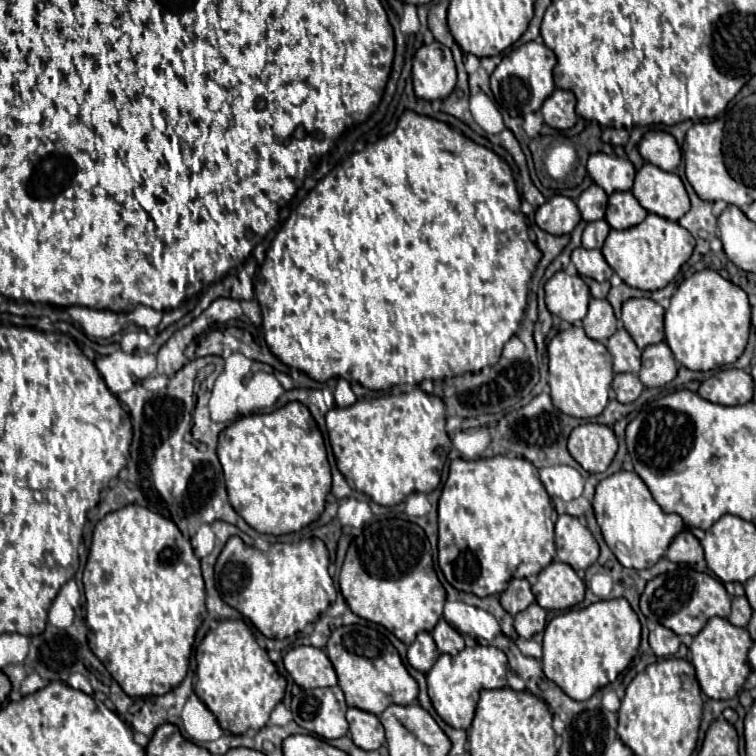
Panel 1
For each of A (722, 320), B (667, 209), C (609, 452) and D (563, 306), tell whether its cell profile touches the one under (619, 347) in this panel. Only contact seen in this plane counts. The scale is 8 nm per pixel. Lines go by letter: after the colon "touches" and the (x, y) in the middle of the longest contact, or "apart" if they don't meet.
A: apart
B: apart
C: apart
D: apart

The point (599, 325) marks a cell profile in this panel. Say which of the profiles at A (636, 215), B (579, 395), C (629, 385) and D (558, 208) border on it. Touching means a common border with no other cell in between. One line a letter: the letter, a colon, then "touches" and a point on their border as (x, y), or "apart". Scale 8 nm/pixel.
A: apart
B: touches (589, 336)
C: apart
D: apart

